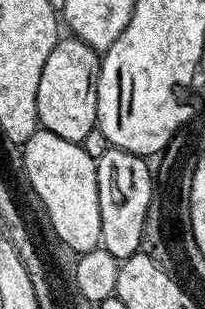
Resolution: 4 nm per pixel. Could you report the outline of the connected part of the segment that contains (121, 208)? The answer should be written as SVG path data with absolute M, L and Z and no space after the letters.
M109 148L95 164L97 172L97 192L101 208L102 249L117 259L128 258L140 253L141 228L144 227L146 209L153 195L153 170L147 167L148 159L124 150Z

